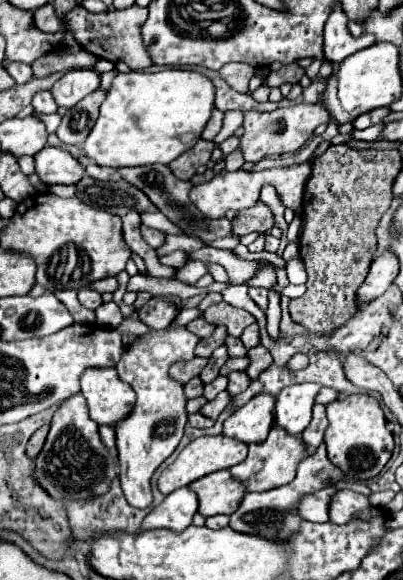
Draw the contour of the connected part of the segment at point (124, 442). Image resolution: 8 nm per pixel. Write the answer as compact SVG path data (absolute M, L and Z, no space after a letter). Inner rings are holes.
M187 328L151 330L143 336L141 342L125 350L119 364L115 366L119 378L127 382L137 394L133 412L115 426L119 450L119 480L127 502L135 508L151 506L151 476L173 454L183 438L183 428L187 424L187 398L183 394L183 386L169 378L169 368L179 360L195 358L193 350L197 342L199 338Z

